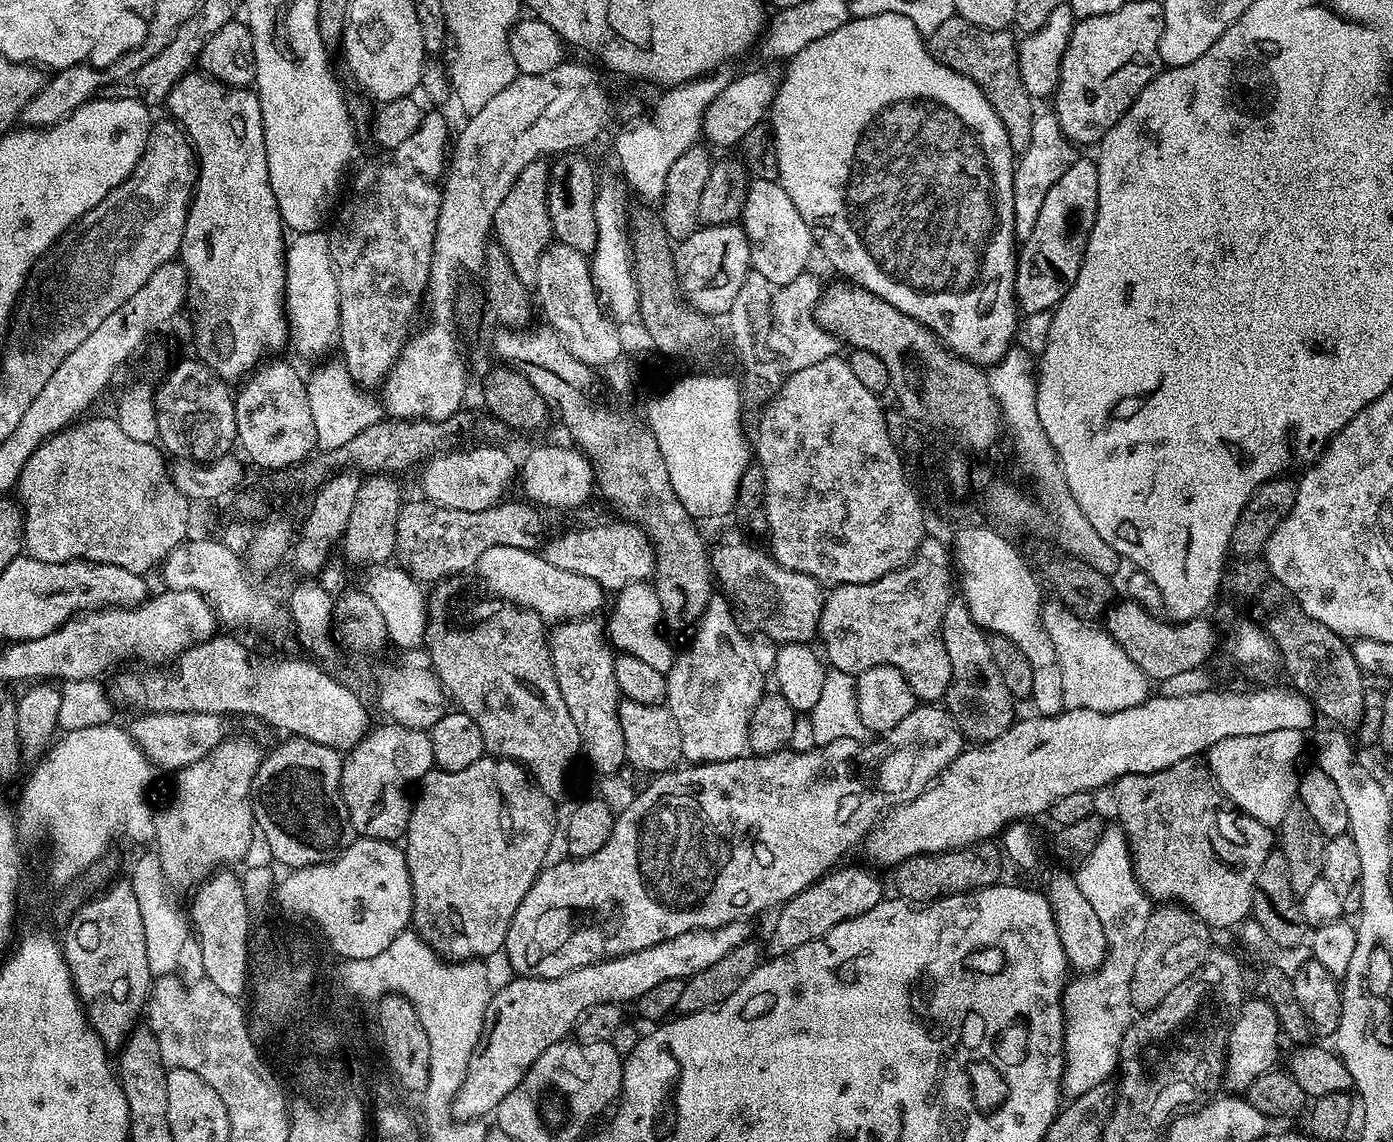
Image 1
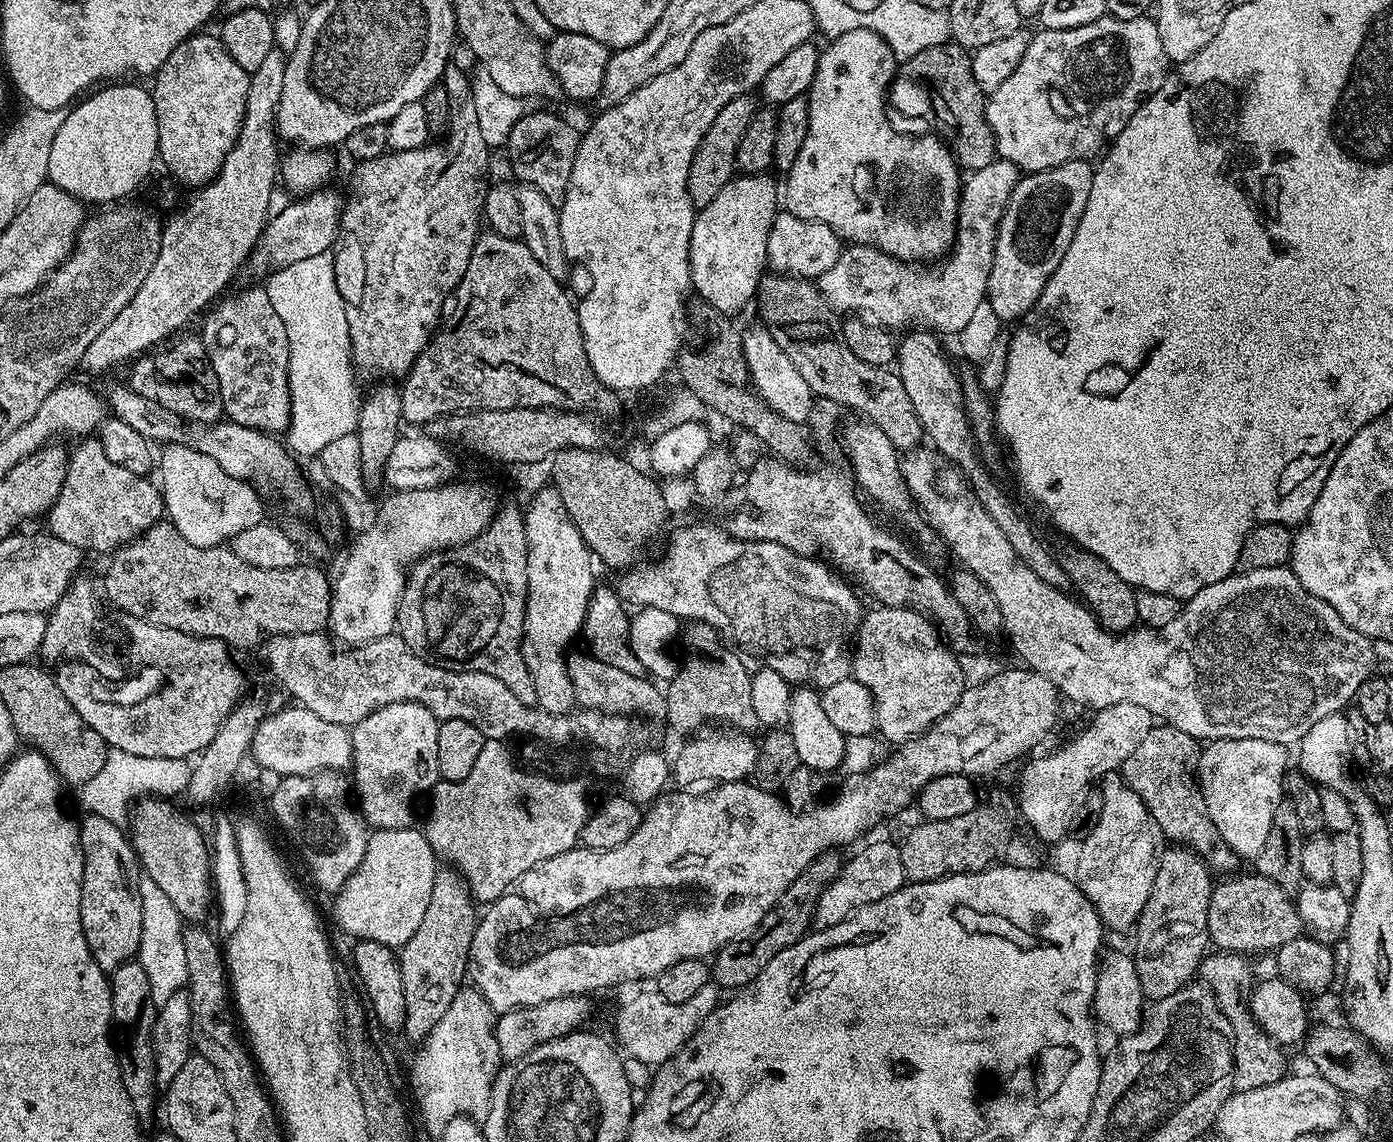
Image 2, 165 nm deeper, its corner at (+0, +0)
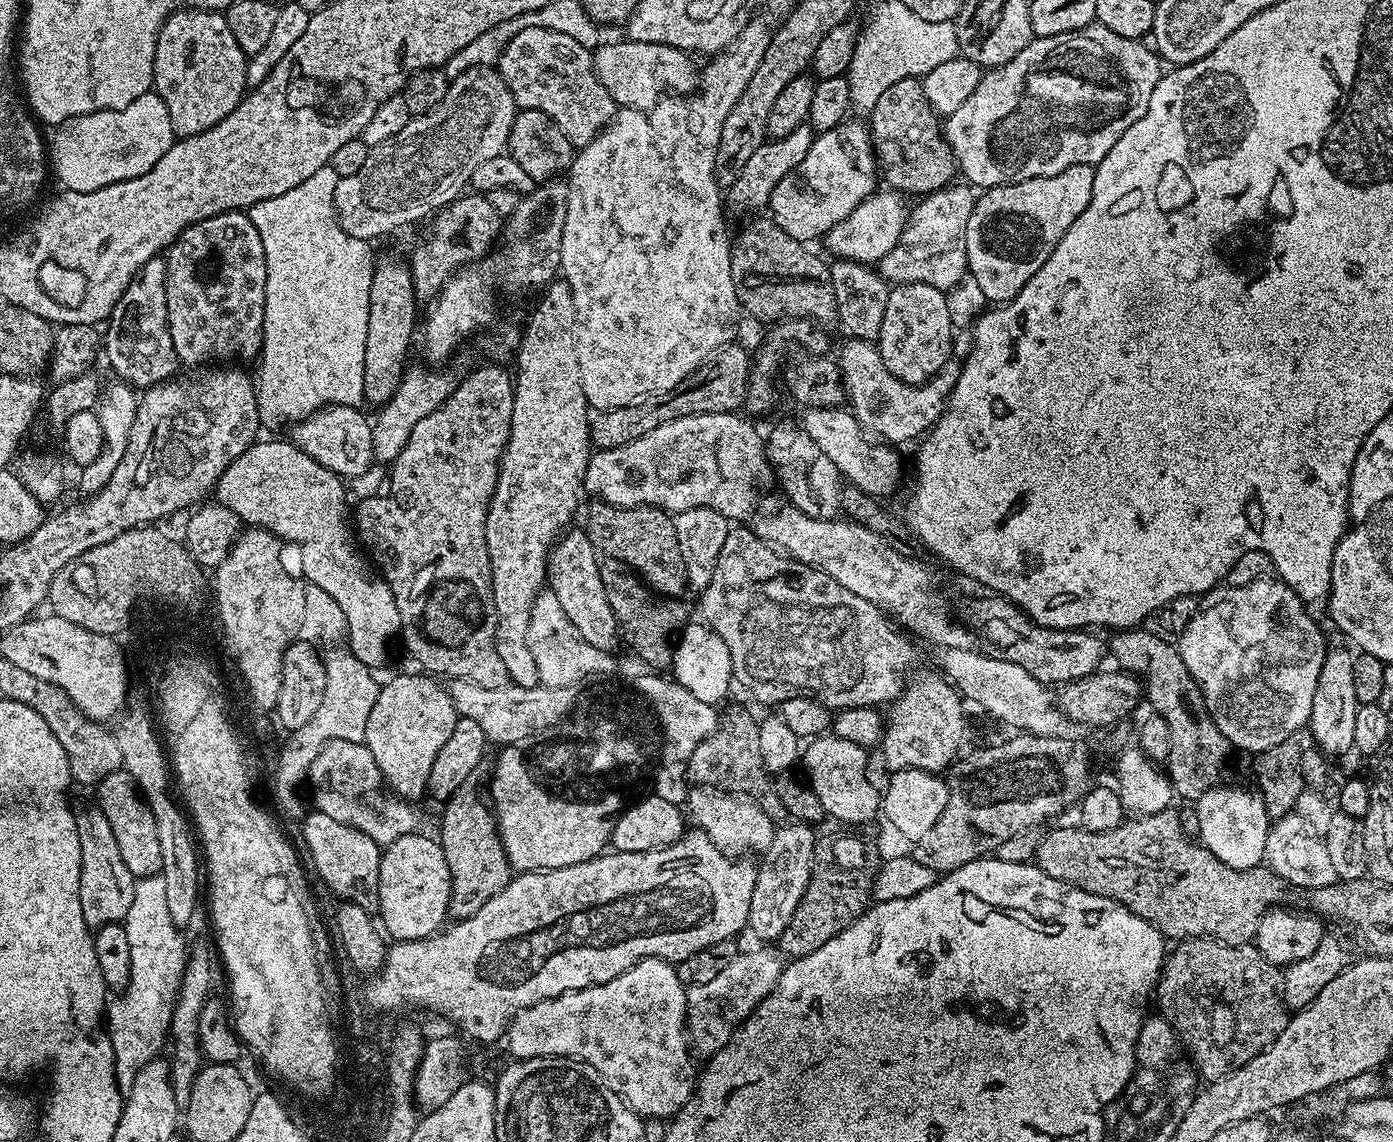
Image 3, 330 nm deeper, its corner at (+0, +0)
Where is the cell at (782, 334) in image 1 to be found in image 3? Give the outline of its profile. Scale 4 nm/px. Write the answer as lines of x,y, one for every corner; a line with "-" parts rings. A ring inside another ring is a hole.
956,182
947,188
939,188
936,192
928,193
917,203
920,204
917,208
911,209
908,225
902,230
894,250
890,250
890,254
886,254
878,265
880,275
888,281
889,285
922,282
941,290
947,290
953,288
965,276
968,270
968,259
964,235
966,234
966,222
970,222
970,214
976,205
977,193
971,187
959,183

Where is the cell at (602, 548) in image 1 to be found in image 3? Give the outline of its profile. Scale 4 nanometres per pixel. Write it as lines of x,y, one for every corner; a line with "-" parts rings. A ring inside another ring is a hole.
736,526
731,529
725,545
722,546
717,565
714,566
713,577
698,596
700,612
704,615
701,616
703,623
712,628
714,634
718,634
718,638
725,643
725,648
730,654
735,683
741,684
754,699
761,700
764,704
772,704
772,706
779,706
786,698
798,698
799,696
809,696
811,700
825,704
829,710
875,708
895,700
904,690
906,683
904,671
915,662
916,652
906,637
896,636
895,630
892,629
893,621
876,604
866,602
866,598
858,598
858,594
850,594
850,590
846,590
846,586
842,586
838,582
834,582
834,578
830,578
830,574
826,574
820,568
812,567
811,564
801,564
800,561
781,554
761,536
757,536
751,527
744,527
748,526

